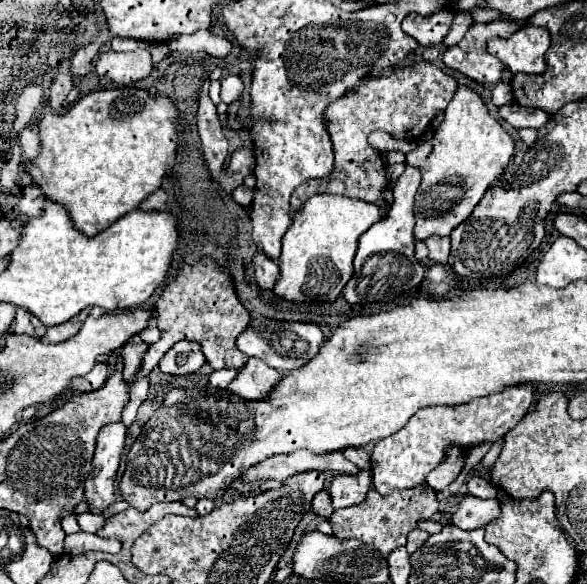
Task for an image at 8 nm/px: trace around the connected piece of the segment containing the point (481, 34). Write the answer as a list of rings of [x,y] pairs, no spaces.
[[[525,19],[525,21],[517,21],[517,23],[509,23],[509,21],[473,23],[473,25],[469,27],[469,31],[465,33],[465,37],[461,39],[461,43],[449,47],[449,49],[443,53],[441,61],[443,61],[449,69],[459,71],[461,75],[473,79],[473,81],[479,83],[479,85],[491,85],[491,83],[497,83],[497,81],[501,81],[501,73],[503,73],[505,65],[499,63],[497,57],[489,55],[489,51],[487,51],[487,41],[489,41],[491,37],[509,37],[509,35],[513,35],[517,29],[521,29],[523,25],[527,25],[527,19]]]

